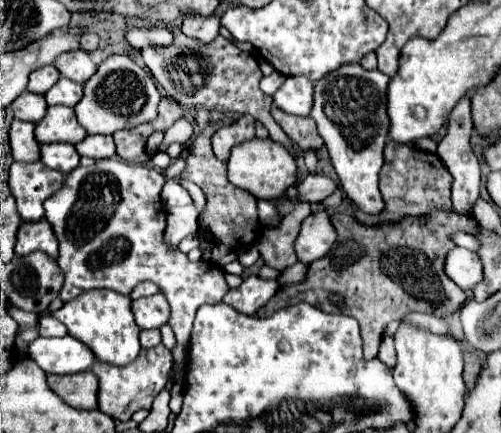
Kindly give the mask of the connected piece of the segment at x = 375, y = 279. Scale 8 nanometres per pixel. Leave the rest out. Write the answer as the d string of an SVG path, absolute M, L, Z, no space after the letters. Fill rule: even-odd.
M434 209L424 217L404 217L398 223L366 227L352 215L338 213L334 215L332 225L338 231L338 239L330 251L322 259L308 265L308 275L302 283L280 287L276 295L258 311L258 317L268 317L282 307L302 301L326 313L356 317L364 341L364 359L374 359L378 355L384 329L390 321L398 321L410 311L448 319L464 305L466 293L456 287L452 279L448 279L444 259L448 251L456 247L452 243L454 233L480 233L474 217ZM332 293L340 293L344 297L342 307L334 307L328 301L328 295Z

